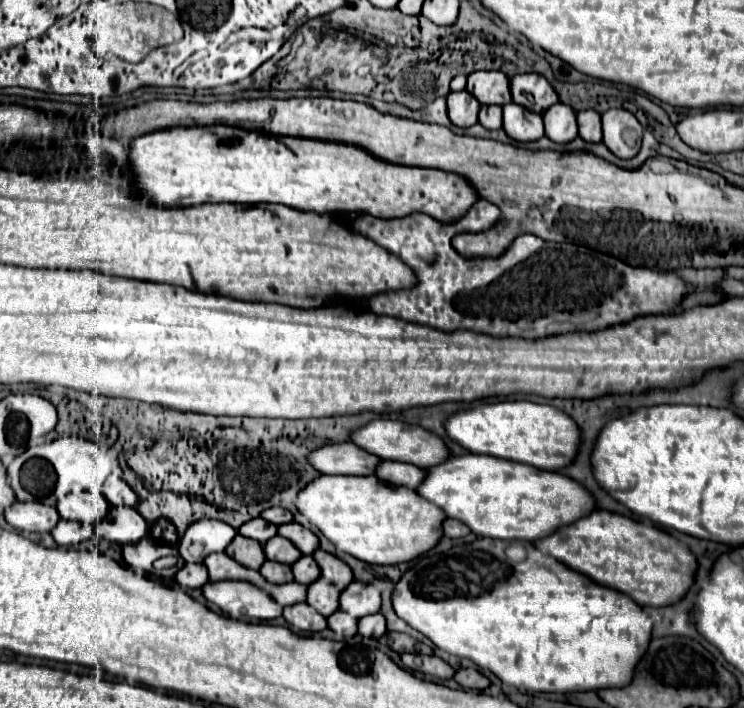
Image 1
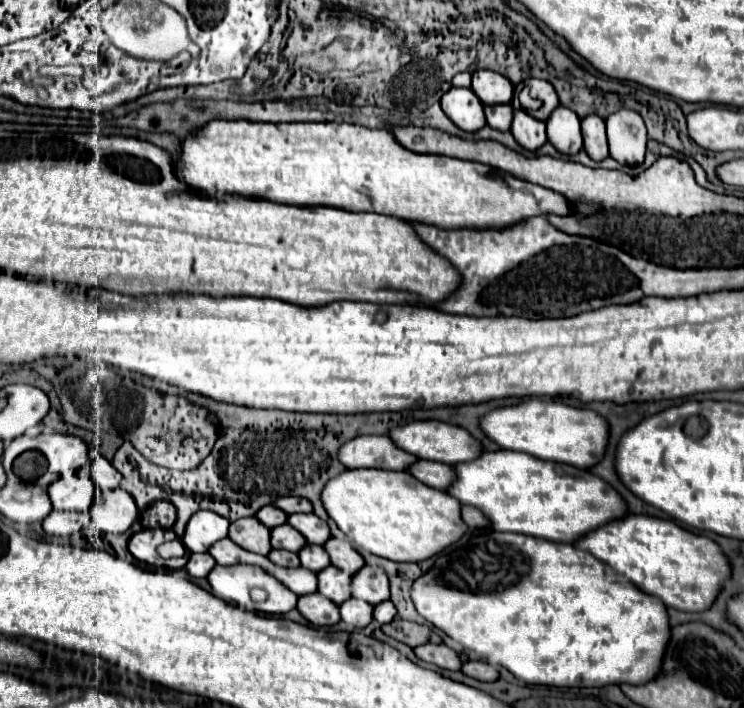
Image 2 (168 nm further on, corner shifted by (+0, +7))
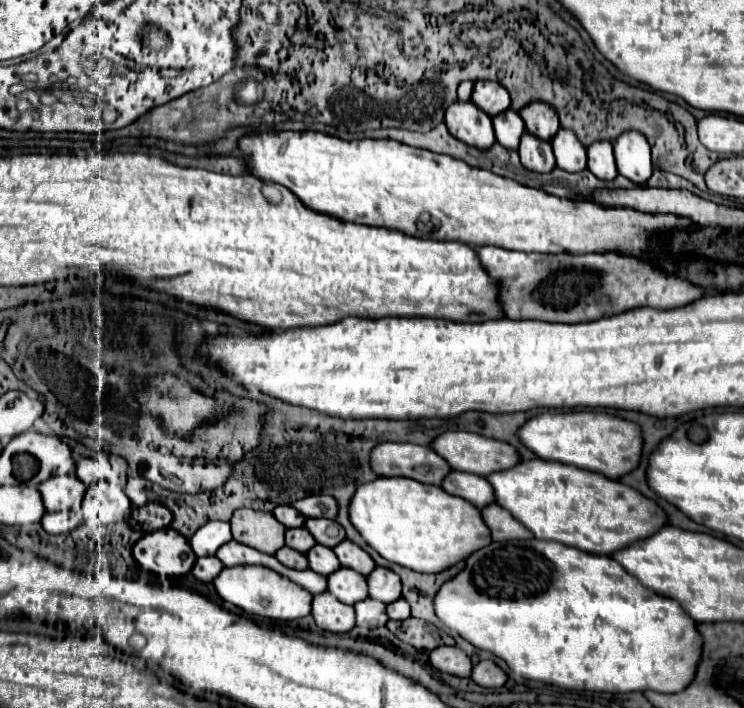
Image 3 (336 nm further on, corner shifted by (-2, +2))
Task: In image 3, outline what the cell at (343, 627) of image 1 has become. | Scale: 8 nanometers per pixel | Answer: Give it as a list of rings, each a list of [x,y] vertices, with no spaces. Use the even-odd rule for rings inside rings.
[[[372,598],[360,600],[354,604],[354,610],[356,610],[356,626],[360,628],[378,628],[388,622],[386,604],[378,600],[372,600]]]

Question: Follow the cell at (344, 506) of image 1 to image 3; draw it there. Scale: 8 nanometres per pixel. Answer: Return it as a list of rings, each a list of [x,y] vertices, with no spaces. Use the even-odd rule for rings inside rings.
[[[376,478],[360,484],[350,498],[348,518],[382,558],[414,572],[442,572],[492,542],[476,506],[412,478]]]

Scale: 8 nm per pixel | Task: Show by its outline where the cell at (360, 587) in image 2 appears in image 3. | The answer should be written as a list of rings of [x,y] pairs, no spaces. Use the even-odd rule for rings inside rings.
[[[374,568],[368,574],[368,596],[376,598],[384,604],[396,602],[400,598],[400,578],[388,568]]]

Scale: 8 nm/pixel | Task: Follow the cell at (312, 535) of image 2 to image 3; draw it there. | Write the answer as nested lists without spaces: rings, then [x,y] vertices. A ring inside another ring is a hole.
[[[308,518],[304,522],[304,528],[314,534],[314,540],[318,544],[324,544],[328,548],[334,548],[336,544],[340,544],[346,536],[344,536],[344,528],[328,518]]]

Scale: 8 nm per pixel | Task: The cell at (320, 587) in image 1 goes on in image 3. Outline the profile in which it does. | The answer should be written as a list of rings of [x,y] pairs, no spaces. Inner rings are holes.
[[[340,568],[328,576],[328,592],[344,604],[356,604],[368,596],[366,578],[350,568]]]

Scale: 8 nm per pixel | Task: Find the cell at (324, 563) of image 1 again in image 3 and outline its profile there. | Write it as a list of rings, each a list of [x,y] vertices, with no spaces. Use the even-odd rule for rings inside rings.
[[[350,540],[340,542],[340,544],[334,548],[334,552],[336,552],[336,556],[338,556],[338,560],[340,560],[340,564],[342,564],[344,568],[356,570],[356,572],[362,574],[362,576],[368,576],[368,574],[376,568],[374,560],[372,560],[362,548],[358,548],[356,544],[352,544]]]

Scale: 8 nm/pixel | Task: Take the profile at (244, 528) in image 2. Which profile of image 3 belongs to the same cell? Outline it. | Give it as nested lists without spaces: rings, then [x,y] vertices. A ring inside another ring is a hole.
[[[250,508],[236,510],[230,518],[230,526],[236,542],[264,554],[276,554],[276,550],[284,546],[286,528],[270,512],[256,512]]]

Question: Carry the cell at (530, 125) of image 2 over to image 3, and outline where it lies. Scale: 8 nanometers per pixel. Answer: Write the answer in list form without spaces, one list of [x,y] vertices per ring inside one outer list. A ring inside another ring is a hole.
[[[528,132],[522,134],[518,152],[520,152],[520,160],[524,162],[524,166],[528,170],[550,172],[556,166],[550,142],[544,142],[544,140],[536,138],[534,134],[528,134]]]

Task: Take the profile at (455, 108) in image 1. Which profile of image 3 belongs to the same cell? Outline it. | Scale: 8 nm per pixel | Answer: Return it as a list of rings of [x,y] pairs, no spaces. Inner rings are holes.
[[[454,102],[446,110],[446,126],[452,136],[458,140],[478,146],[478,148],[488,148],[496,142],[494,130],[492,130],[492,118],[484,114],[474,102]]]

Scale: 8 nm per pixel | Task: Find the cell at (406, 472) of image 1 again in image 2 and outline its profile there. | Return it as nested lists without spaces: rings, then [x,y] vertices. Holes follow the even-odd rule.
[[[420,459],[418,463],[414,463],[410,467],[410,475],[426,483],[428,487],[434,487],[440,491],[446,491],[456,479],[456,471],[452,465],[438,463],[438,461],[426,461],[426,459]]]

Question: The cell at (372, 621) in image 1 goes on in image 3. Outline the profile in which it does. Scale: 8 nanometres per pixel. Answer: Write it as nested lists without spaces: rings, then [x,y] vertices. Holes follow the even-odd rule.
[[[404,598],[388,604],[386,610],[388,610],[388,618],[390,618],[390,620],[406,620],[406,618],[410,616],[410,606],[406,604]]]

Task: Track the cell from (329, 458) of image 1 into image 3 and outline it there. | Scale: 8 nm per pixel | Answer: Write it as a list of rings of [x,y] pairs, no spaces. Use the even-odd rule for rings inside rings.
[[[382,442],[370,454],[370,466],[376,476],[406,476],[424,484],[440,484],[452,470],[448,462],[436,456],[428,446]]]

